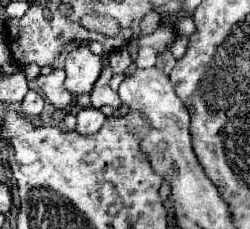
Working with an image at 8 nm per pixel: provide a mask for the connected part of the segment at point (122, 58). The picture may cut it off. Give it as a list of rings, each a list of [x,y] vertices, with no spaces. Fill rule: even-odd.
[[[122,48],[118,52],[112,52],[112,56],[110,56],[110,66],[112,66],[114,74],[124,74],[128,70],[130,62],[132,62],[132,58],[130,58],[126,48]]]

